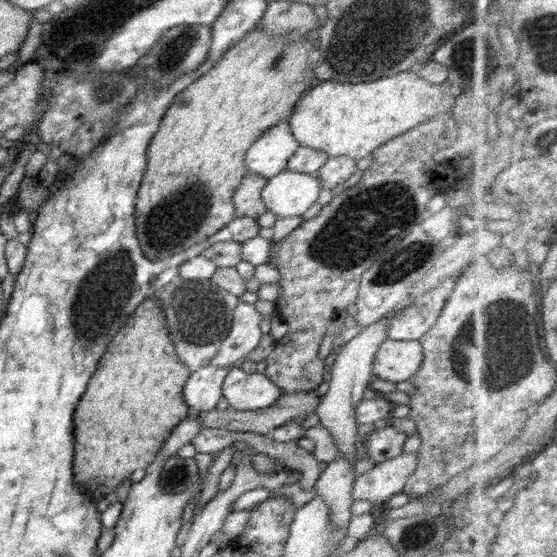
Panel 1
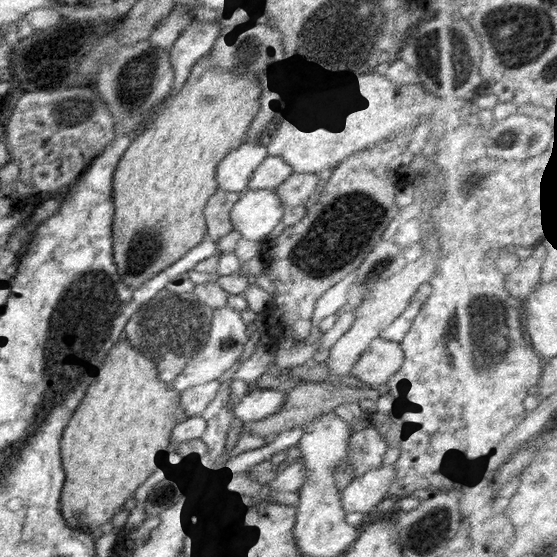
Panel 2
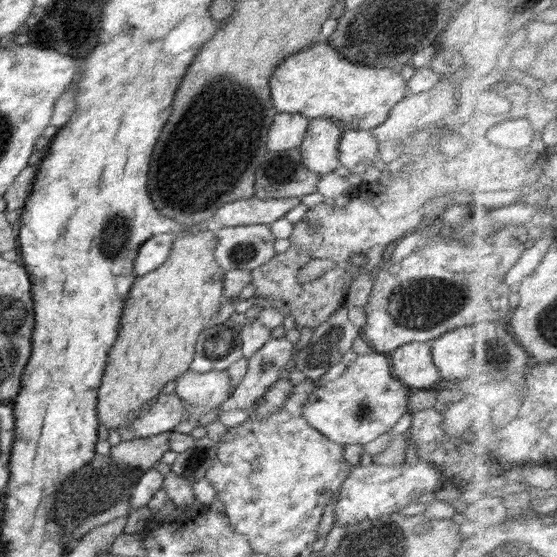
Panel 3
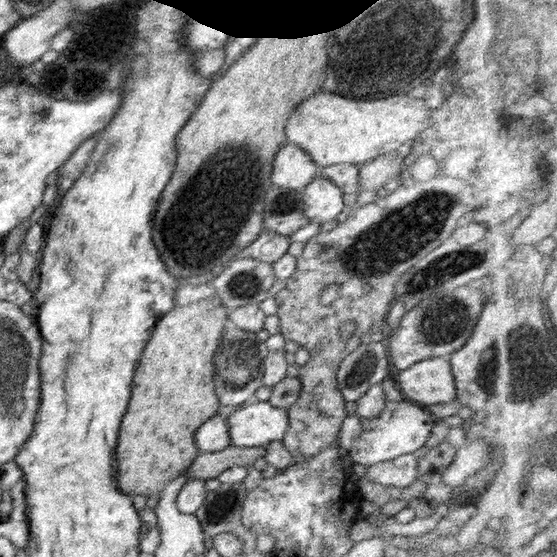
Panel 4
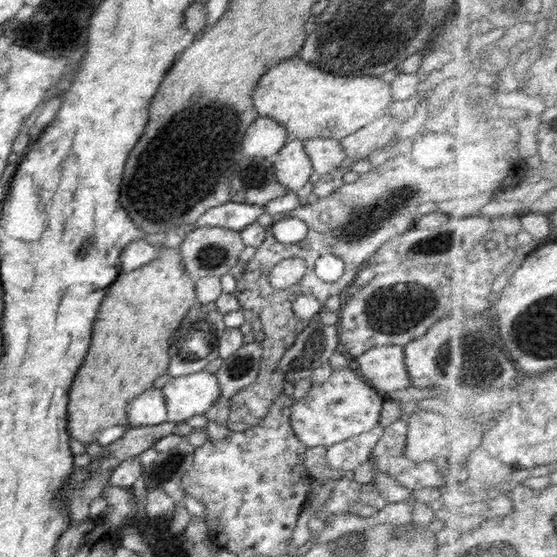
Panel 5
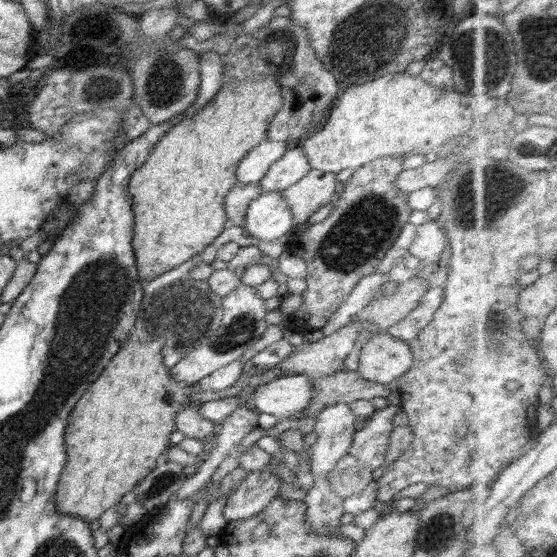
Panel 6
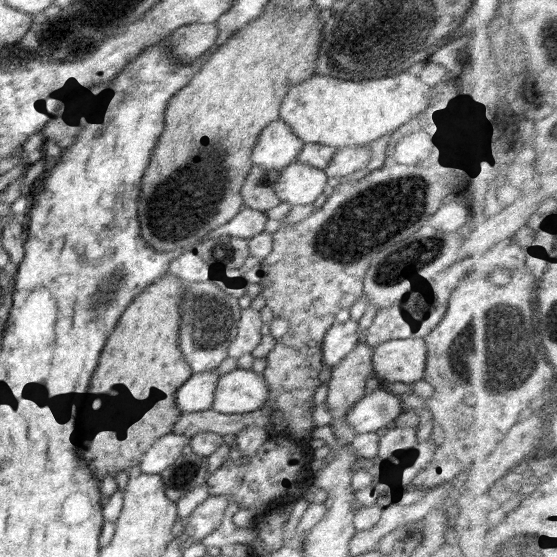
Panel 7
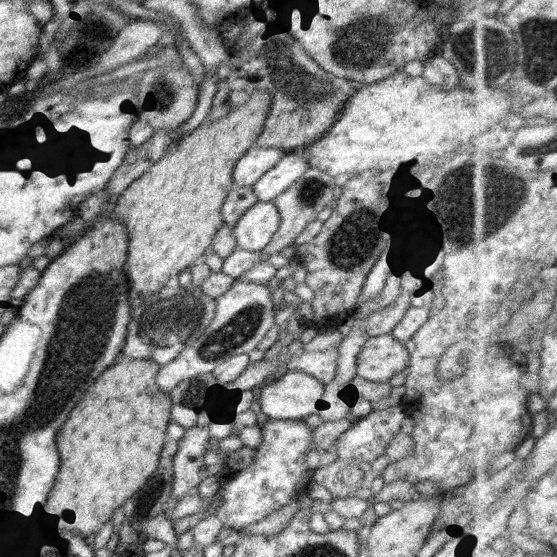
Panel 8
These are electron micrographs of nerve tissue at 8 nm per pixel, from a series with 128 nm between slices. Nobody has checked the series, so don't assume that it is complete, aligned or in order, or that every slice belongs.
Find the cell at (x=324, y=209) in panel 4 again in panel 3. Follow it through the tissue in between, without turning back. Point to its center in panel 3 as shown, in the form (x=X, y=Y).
(x=320, y=152)

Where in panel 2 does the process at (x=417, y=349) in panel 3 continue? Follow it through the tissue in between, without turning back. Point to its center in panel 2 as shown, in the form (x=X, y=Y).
(x=381, y=359)

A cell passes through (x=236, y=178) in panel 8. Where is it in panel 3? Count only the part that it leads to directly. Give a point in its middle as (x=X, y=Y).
(x=290, y=130)

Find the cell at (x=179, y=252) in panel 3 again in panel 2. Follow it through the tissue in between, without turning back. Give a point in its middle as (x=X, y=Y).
(x=117, y=440)

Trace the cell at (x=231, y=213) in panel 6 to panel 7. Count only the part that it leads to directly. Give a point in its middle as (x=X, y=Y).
(x=258, y=191)

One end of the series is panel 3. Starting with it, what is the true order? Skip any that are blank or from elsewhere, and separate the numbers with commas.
3, 5, 4, 7, 1, 2, 6, 8

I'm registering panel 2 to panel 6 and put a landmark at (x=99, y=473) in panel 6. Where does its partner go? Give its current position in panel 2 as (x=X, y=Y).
(x=93, y=494)

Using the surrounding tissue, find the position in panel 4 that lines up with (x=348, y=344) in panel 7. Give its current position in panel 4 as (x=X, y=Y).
(x=372, y=368)

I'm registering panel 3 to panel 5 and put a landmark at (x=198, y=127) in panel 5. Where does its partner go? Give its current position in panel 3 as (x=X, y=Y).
(x=218, y=125)

